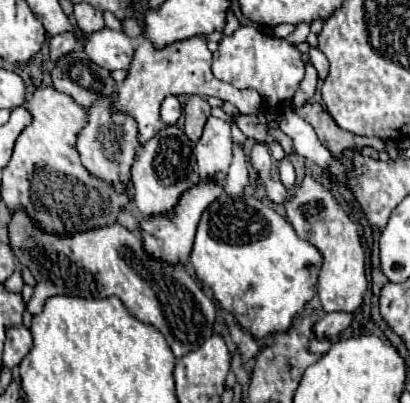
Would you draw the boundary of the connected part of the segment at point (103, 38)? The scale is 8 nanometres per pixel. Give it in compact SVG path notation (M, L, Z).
M103 28L91 34L85 42L87 56L105 70L129 70L133 58L133 42L123 30Z

